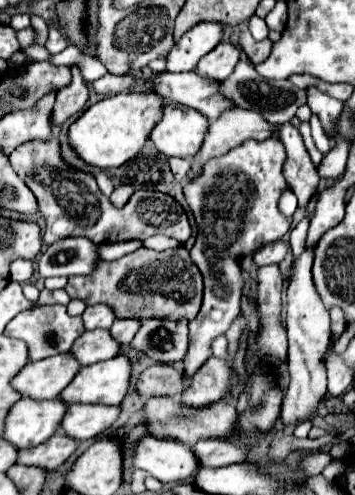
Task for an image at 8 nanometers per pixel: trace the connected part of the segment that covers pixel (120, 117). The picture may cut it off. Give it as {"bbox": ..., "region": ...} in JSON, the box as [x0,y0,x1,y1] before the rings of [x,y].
{"bbox":[68,92,166,168],"region":[[[122,92],[122,94],[114,94],[110,98],[104,98],[96,104],[92,104],[68,130],[68,138],[72,142],[72,146],[76,148],[78,156],[88,162],[94,164],[98,168],[114,168],[114,166],[122,166],[124,162],[128,162],[130,158],[134,158],[146,144],[146,140],[150,138],[150,130],[154,130],[154,126],[158,124],[158,118],[162,116],[162,106],[166,106],[156,94],[150,92]]]}

